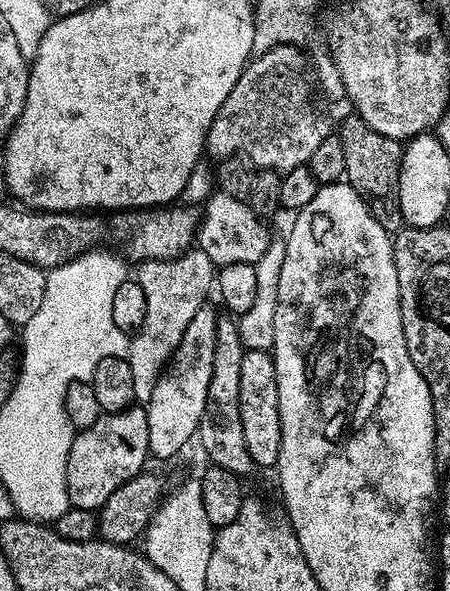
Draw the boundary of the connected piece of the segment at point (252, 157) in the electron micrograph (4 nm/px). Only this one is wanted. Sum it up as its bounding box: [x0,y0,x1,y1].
[207,44,329,173]

